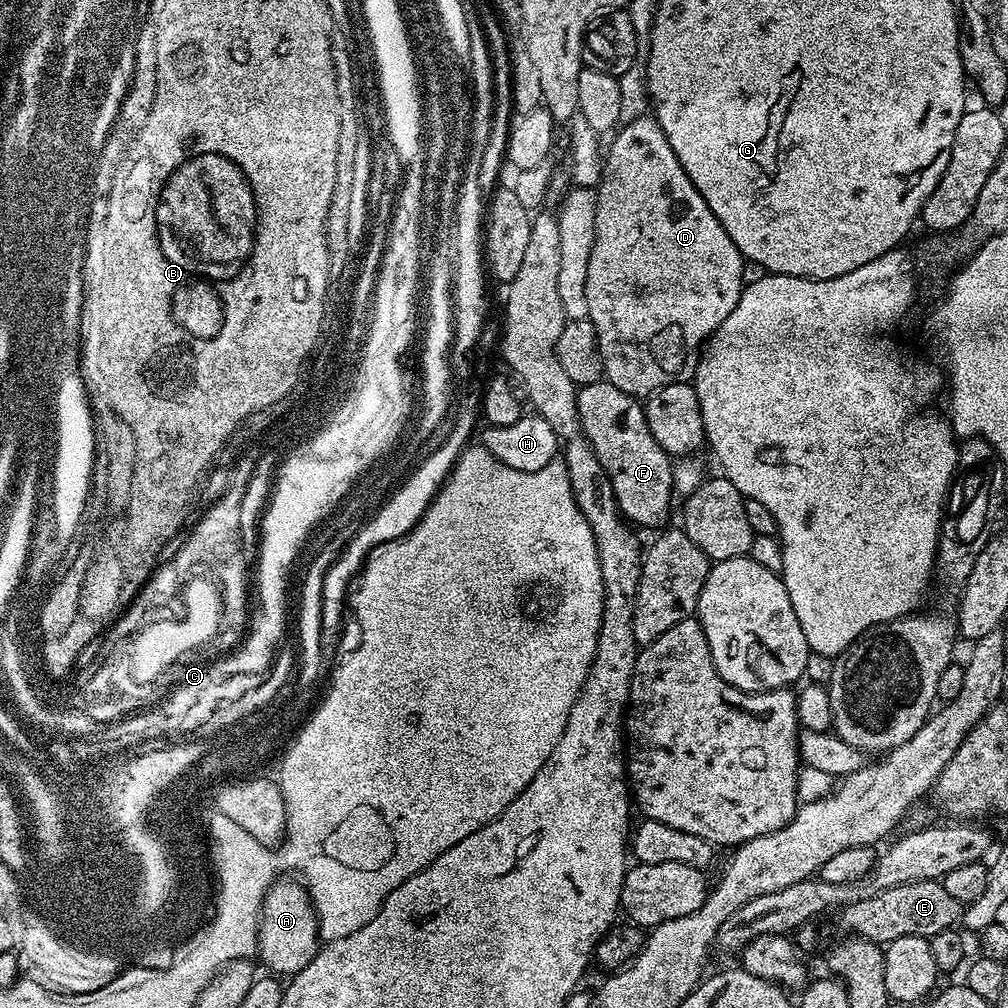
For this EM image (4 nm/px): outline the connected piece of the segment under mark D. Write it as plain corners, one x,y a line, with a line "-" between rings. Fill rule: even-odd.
645,114
636,120
627,121
615,133
612,145
607,145
606,155
603,157
604,171
600,174
600,182
595,189
596,194
596,237
594,246
590,250
590,266
586,270
586,306
588,315
586,319
596,327
596,341
600,351
600,367
603,379
608,380
618,390
637,398
647,398
658,388
665,388
668,384
688,382
696,375
696,363
700,360
700,353
708,339
726,322
726,314
738,306
738,298
744,292
744,256
730,242
730,234
714,218
714,210
706,206
706,198
698,194
694,182
682,170
670,142
666,142
666,134
662,134
662,128
651,115

